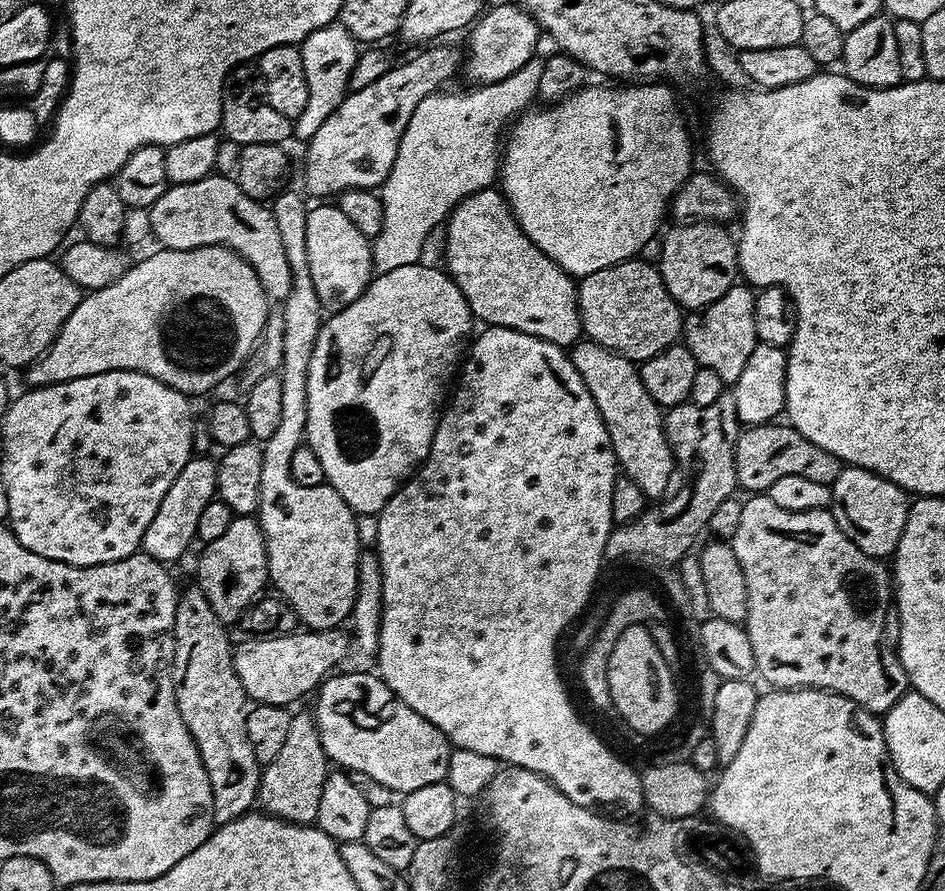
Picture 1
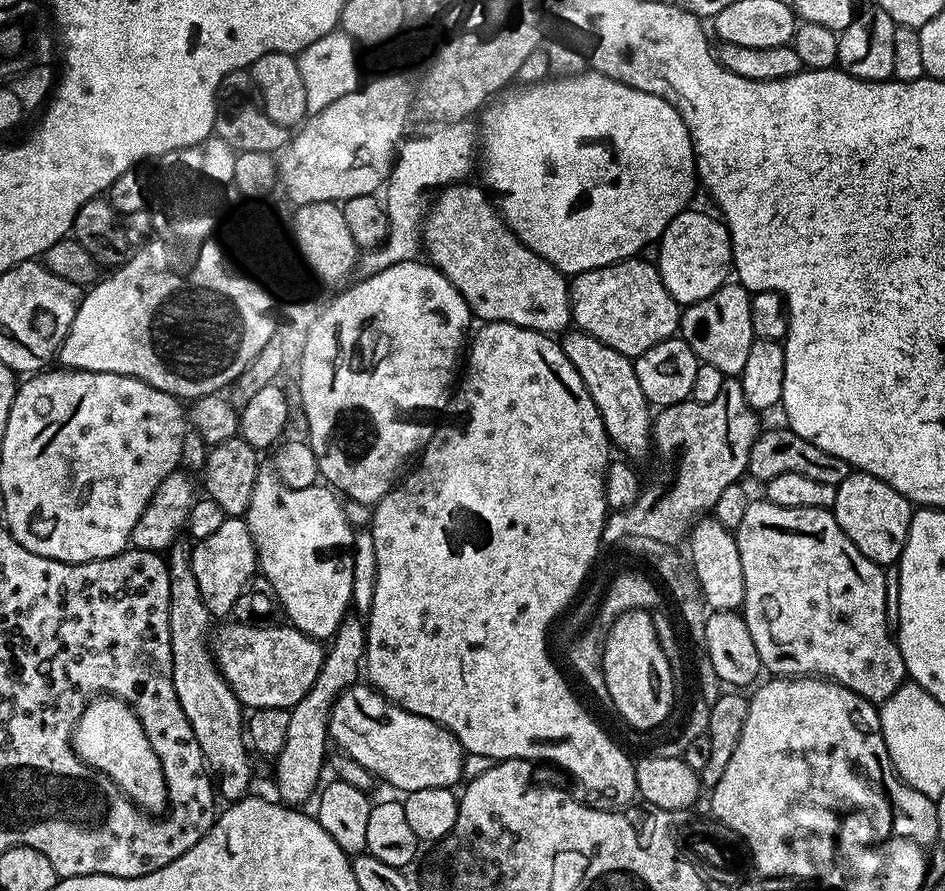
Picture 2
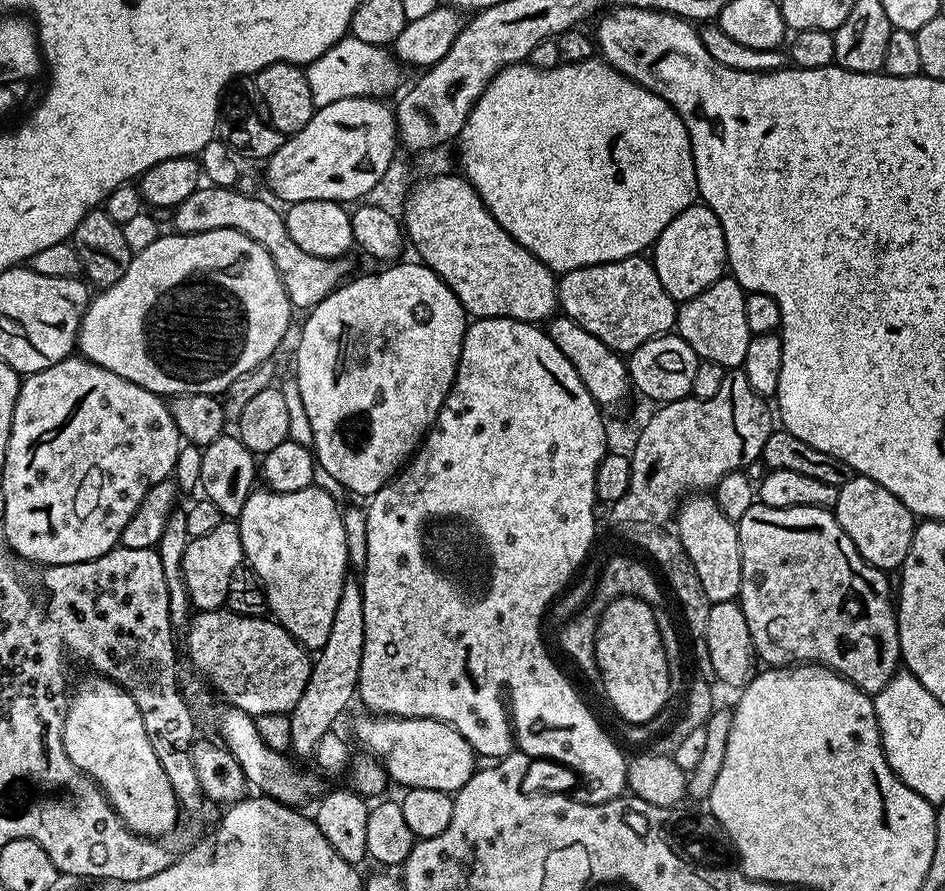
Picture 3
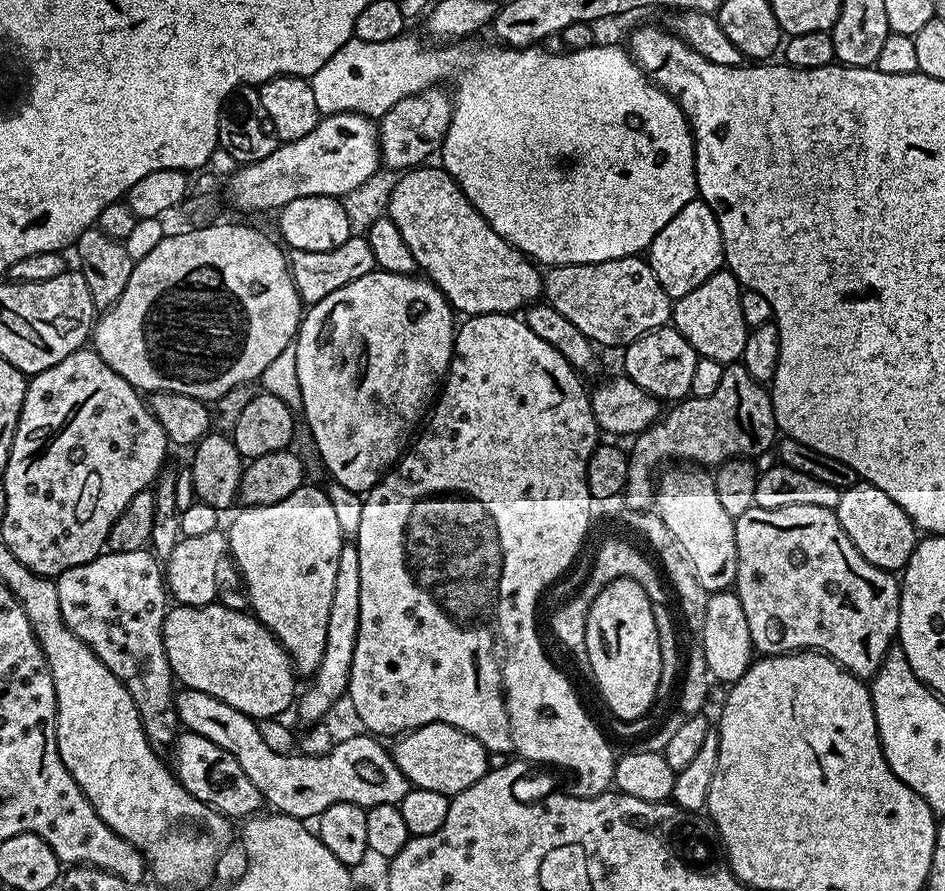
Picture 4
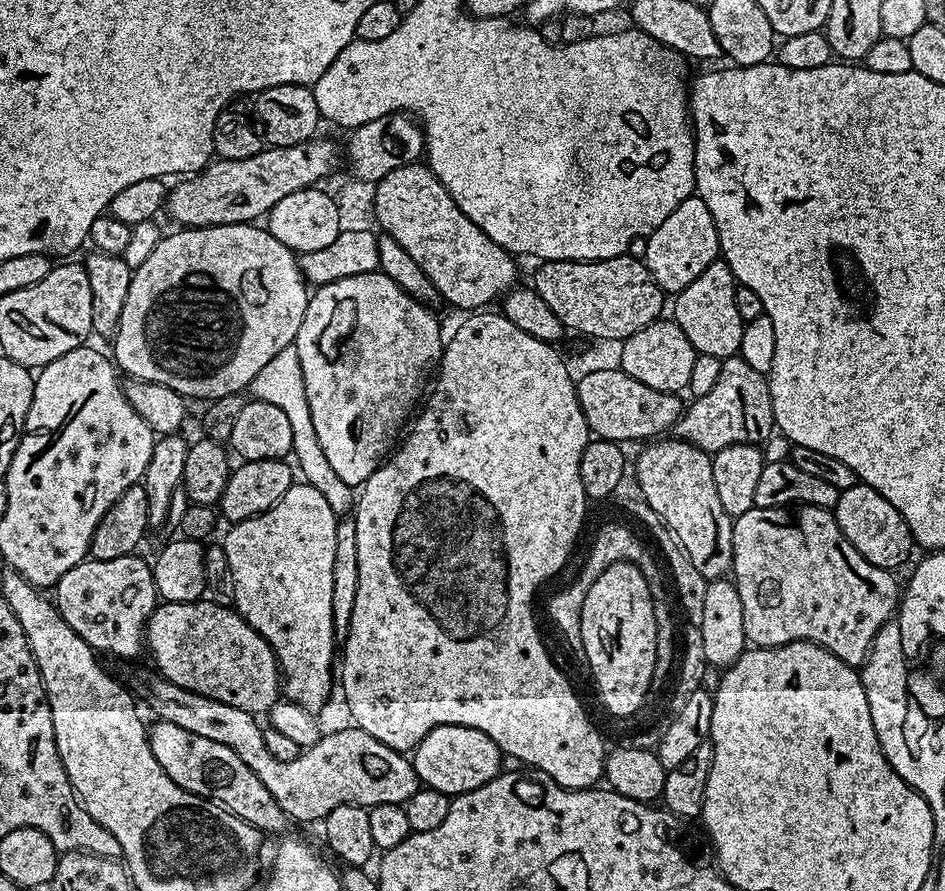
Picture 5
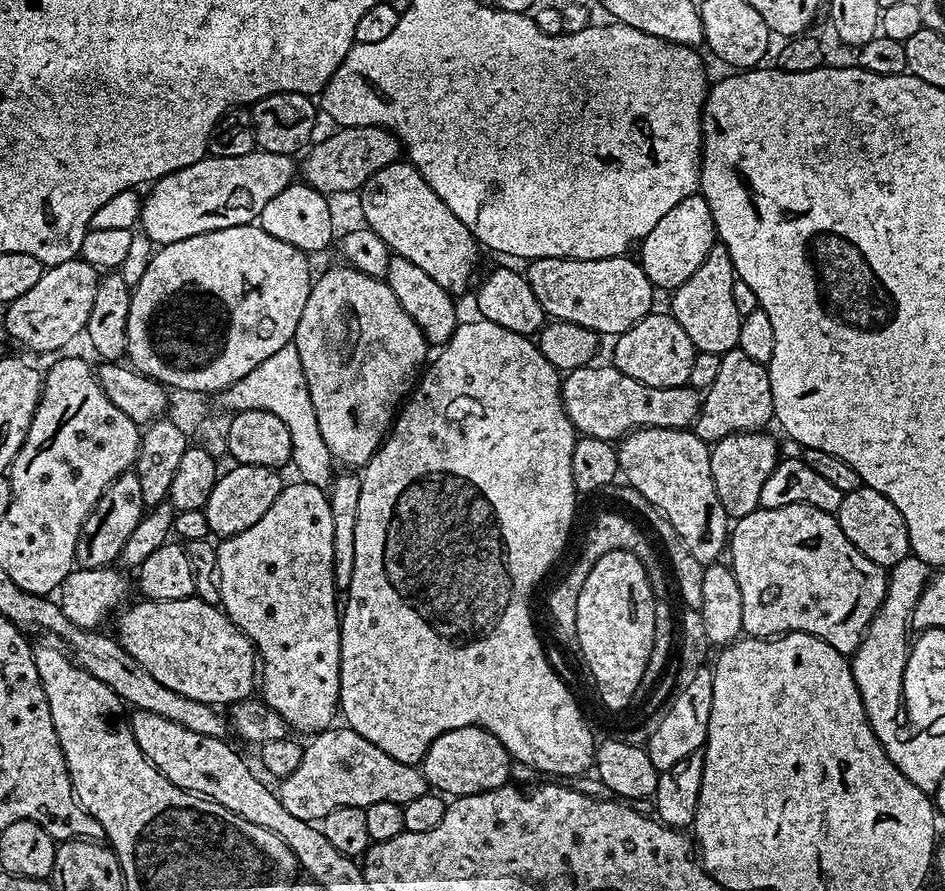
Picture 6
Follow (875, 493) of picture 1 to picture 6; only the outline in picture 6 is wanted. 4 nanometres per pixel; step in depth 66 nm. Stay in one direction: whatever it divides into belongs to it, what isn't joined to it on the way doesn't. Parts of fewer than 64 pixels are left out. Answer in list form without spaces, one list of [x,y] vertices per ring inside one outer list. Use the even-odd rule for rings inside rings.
[[[862,486],[853,492],[844,493],[838,519],[850,543],[879,568],[891,570],[910,555],[906,522],[898,506],[894,506],[894,502],[890,502],[890,498],[878,490]]]

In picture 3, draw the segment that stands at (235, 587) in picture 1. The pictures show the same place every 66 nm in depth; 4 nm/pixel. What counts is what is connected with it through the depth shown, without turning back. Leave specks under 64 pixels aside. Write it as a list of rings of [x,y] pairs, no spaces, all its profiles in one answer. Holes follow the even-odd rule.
[[[224,518],[210,534],[194,536],[189,539],[186,554],[182,554],[182,574],[192,599],[193,609],[202,612],[214,612],[225,607],[232,577],[237,575],[239,564],[245,563],[240,525]]]

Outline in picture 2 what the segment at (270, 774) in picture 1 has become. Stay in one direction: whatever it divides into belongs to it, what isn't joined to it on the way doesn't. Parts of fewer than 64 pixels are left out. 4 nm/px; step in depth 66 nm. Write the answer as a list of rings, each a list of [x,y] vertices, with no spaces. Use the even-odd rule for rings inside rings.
[[[356,614],[345,615],[333,631],[330,643],[324,653],[322,670],[318,670],[314,686],[306,690],[306,698],[302,698],[302,702],[298,702],[290,709],[286,746],[282,746],[282,754],[274,757],[277,792],[275,795],[288,806],[304,806],[308,799],[313,799],[314,793],[321,787],[320,775],[323,774],[324,768],[326,772],[326,757],[329,755],[328,748],[330,749],[328,719],[332,707],[341,692],[351,684],[357,683],[362,676],[364,647],[368,644],[365,621]]]

